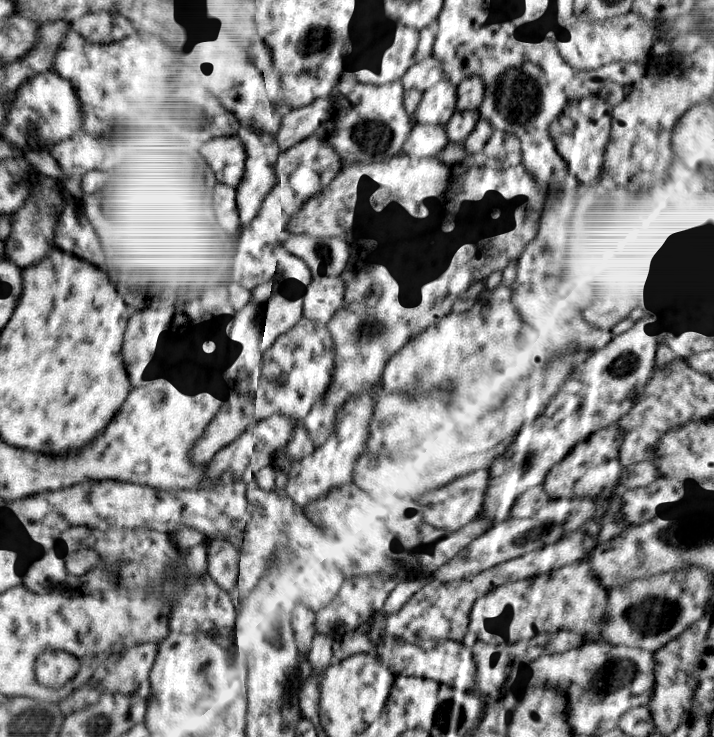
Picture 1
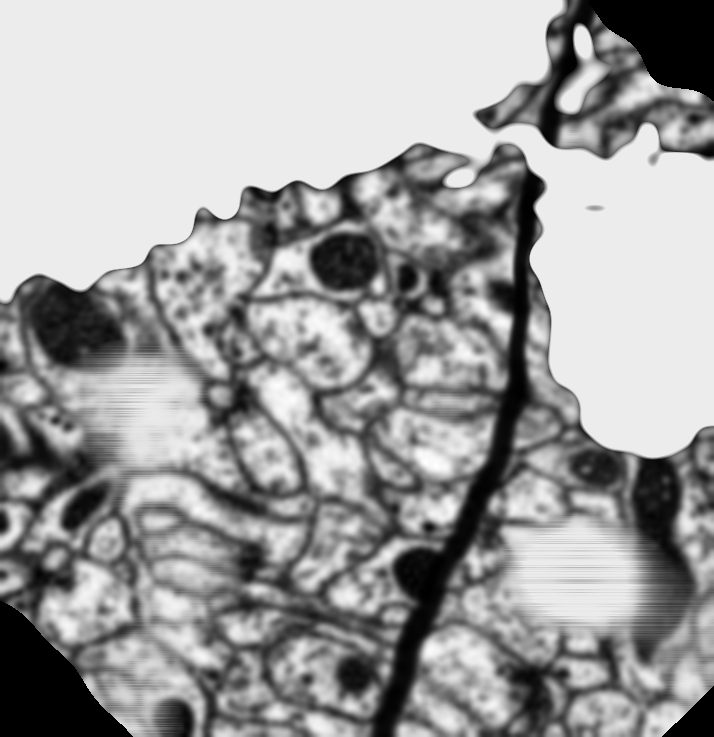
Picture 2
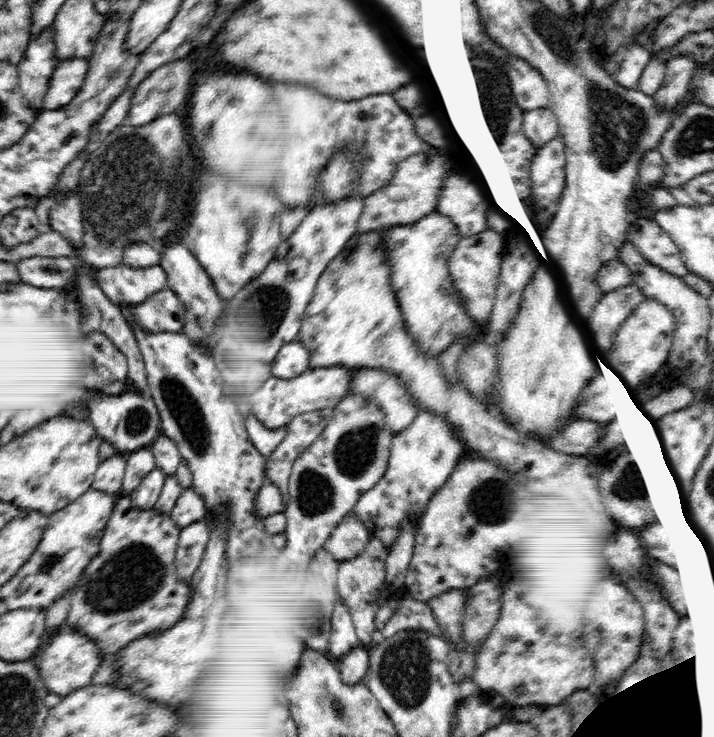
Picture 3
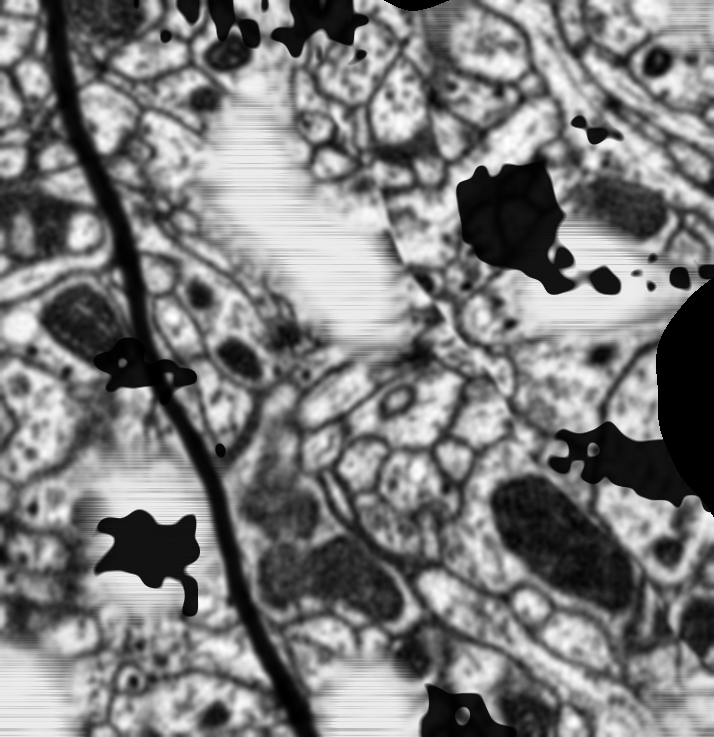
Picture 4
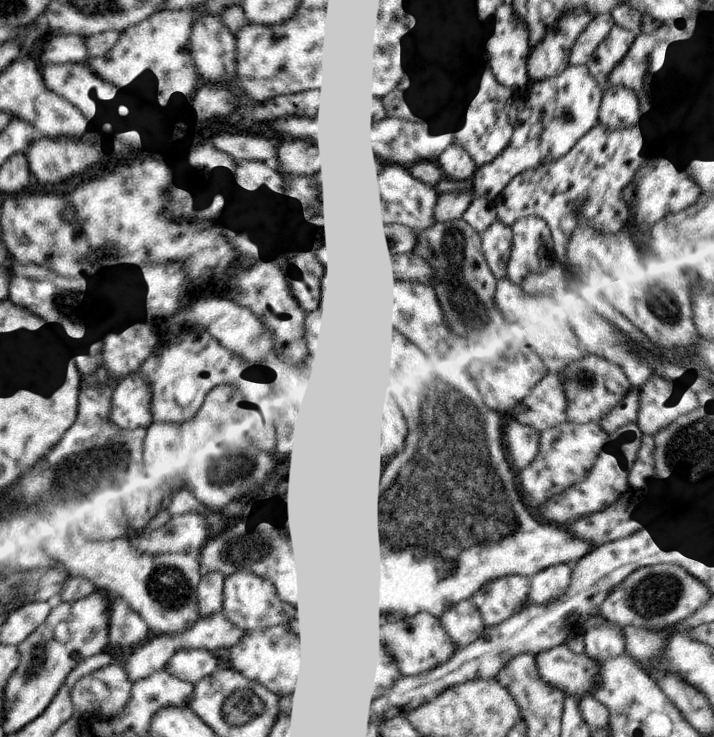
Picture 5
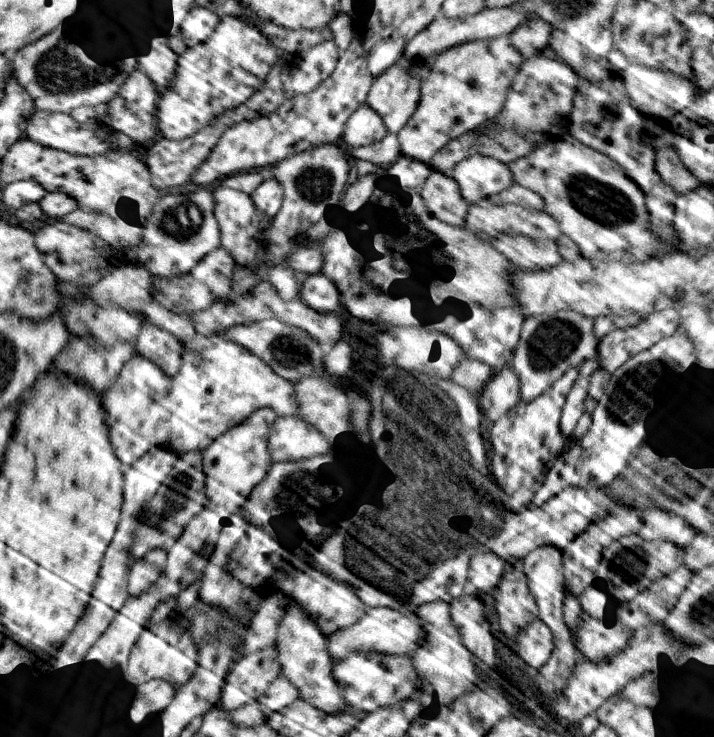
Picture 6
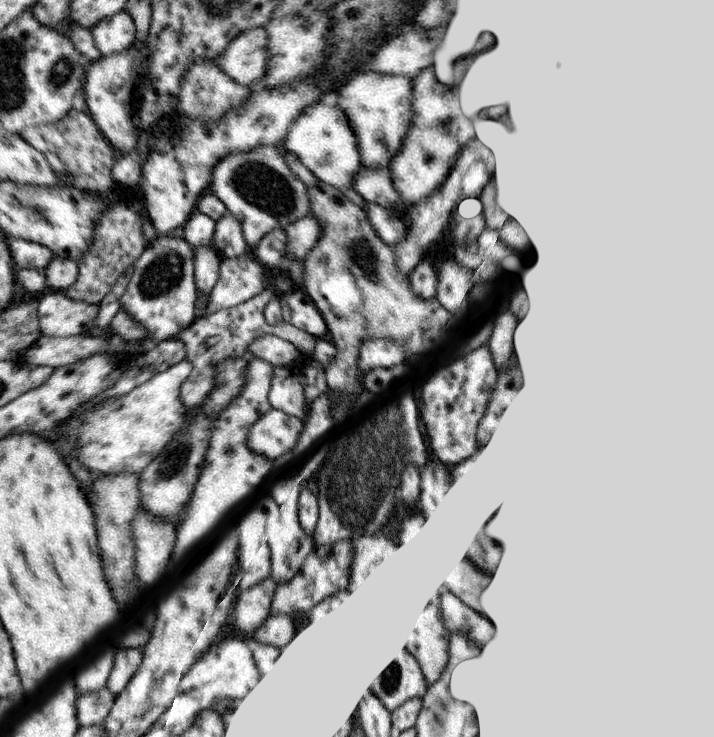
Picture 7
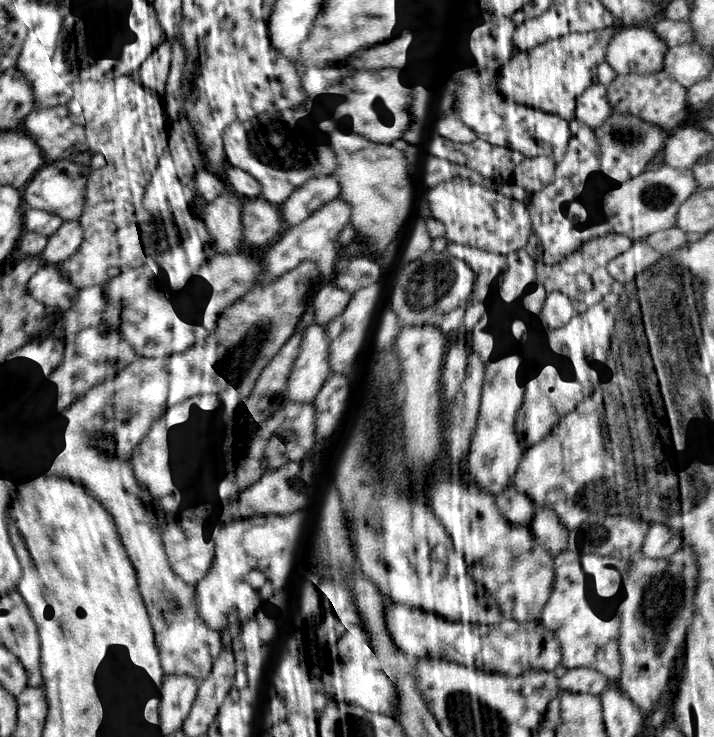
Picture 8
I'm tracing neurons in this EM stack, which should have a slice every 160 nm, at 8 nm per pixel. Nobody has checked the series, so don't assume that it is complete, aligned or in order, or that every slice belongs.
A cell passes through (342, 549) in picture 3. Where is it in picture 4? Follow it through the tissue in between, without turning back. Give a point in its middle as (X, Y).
(182, 334)

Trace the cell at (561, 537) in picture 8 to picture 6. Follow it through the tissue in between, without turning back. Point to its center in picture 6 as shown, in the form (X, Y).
(594, 603)

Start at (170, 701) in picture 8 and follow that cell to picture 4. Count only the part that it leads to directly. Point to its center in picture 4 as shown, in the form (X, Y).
(571, 726)

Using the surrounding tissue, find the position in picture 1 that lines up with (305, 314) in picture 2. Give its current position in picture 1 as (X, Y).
(275, 354)

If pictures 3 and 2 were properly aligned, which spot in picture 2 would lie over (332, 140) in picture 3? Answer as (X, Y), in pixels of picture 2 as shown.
(211, 229)

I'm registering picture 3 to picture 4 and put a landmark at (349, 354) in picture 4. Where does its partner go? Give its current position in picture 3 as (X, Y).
(334, 350)

